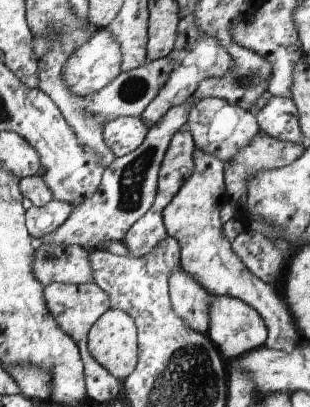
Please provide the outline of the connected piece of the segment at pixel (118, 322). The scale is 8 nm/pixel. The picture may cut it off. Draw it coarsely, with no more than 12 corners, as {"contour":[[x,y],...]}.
{"contour":[[109,308],[87,347],[122,382],[137,363],[137,326]]}

